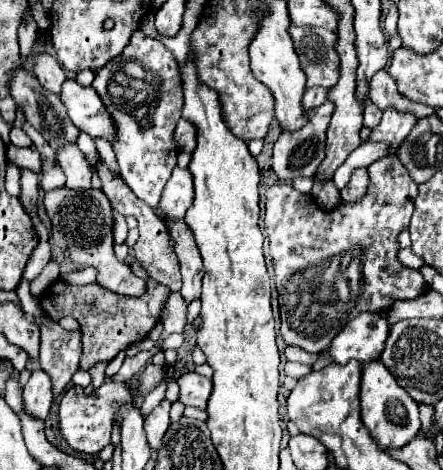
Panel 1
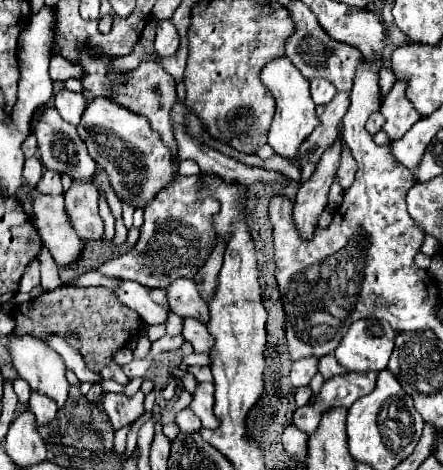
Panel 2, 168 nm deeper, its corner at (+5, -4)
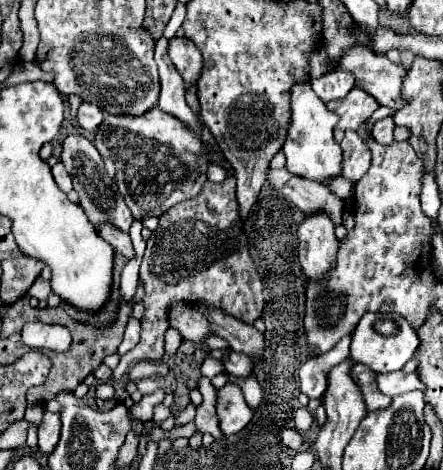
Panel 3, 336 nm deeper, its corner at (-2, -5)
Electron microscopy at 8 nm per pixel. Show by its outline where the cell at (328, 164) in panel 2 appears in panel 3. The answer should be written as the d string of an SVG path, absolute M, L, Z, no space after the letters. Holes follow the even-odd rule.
M310 214L298 226L298 260L306 278L320 278L334 266L338 238L324 214Z

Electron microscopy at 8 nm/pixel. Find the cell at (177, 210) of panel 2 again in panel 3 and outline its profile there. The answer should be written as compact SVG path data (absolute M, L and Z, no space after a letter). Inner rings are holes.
M226 176L224 182L204 182L204 190L188 202L178 202L160 216L158 228L148 238L148 246L140 266L140 284L144 288L144 318L140 342L122 356L112 372L112 380L126 374L132 362L160 360L164 356L164 332L168 330L166 308L172 302L200 302L206 300L226 314L252 324L260 318L264 308L264 294L260 276L248 254L246 236L238 216L236 178Z

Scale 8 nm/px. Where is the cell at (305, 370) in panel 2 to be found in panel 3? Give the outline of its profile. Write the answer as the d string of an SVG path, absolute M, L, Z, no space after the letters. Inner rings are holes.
M344 336L330 352L320 354L320 356L312 356L308 358L298 376L300 376L300 390L308 396L308 398L320 398L326 390L326 380L328 380L328 372L332 370L332 366L336 366L338 362L348 358L348 346L350 346L350 336Z

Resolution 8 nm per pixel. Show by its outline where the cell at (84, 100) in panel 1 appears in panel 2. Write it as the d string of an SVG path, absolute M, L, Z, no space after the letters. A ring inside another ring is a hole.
M111 99L91 101L77 125L77 131L93 161L107 173L117 199L127 201L135 209L143 209L163 187L179 177L177 161L171 157L171 149L161 141L159 133L151 129L149 119L123 109Z

